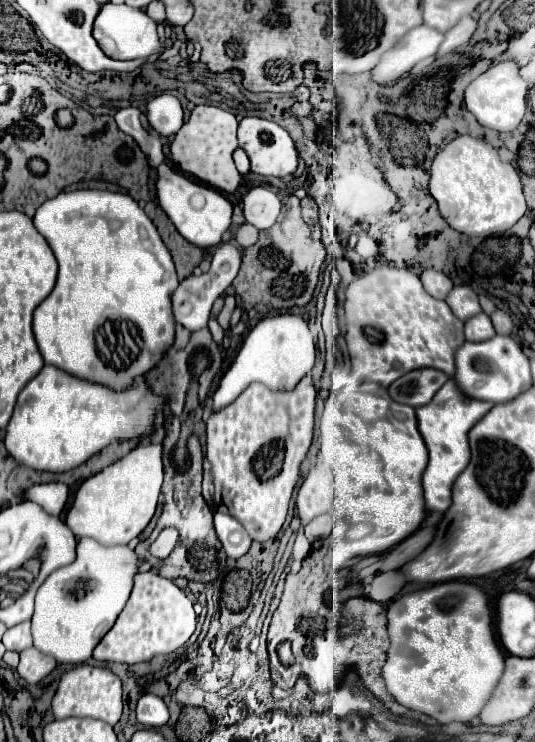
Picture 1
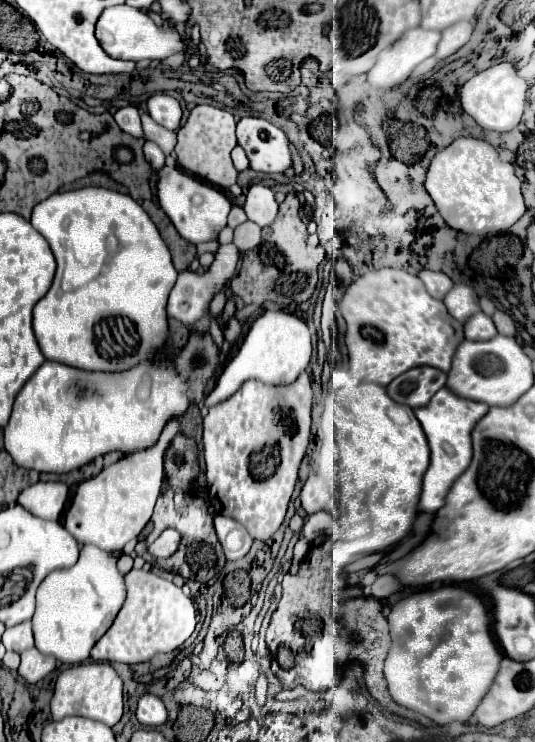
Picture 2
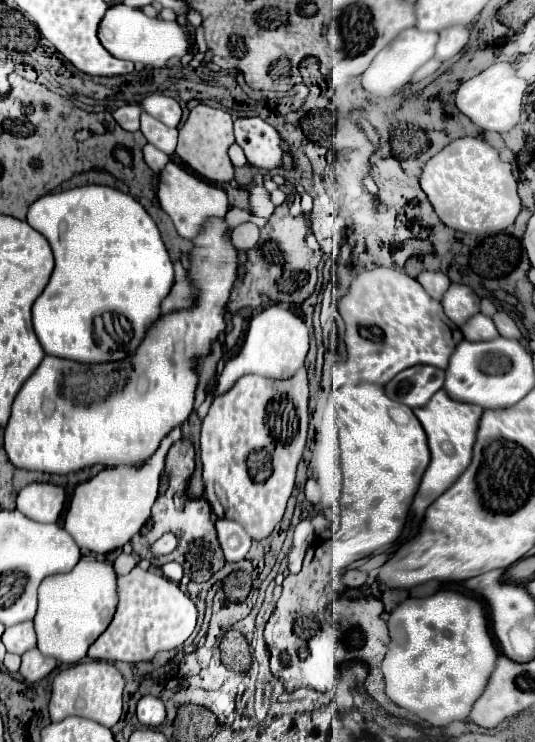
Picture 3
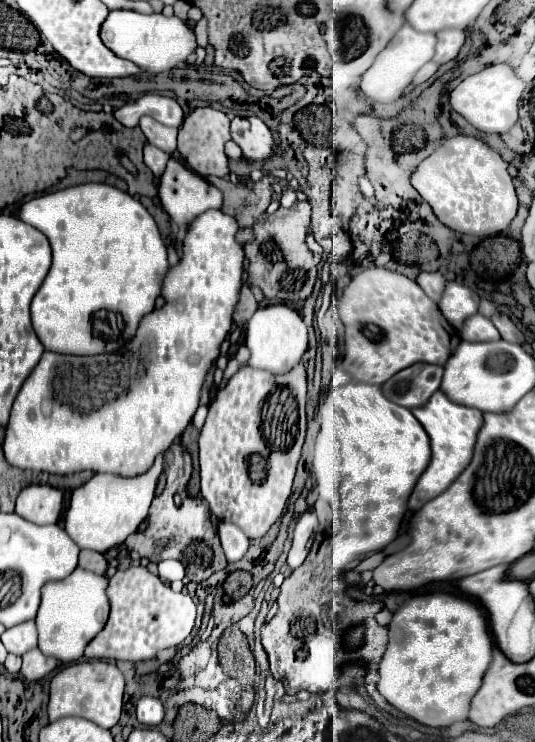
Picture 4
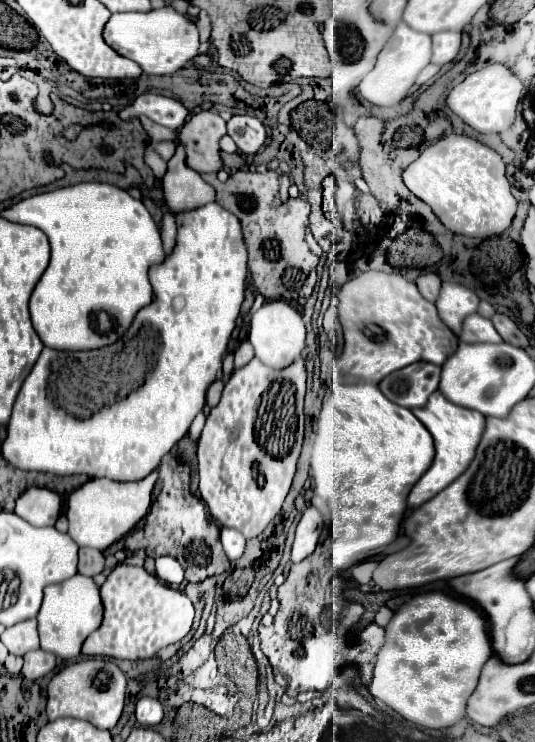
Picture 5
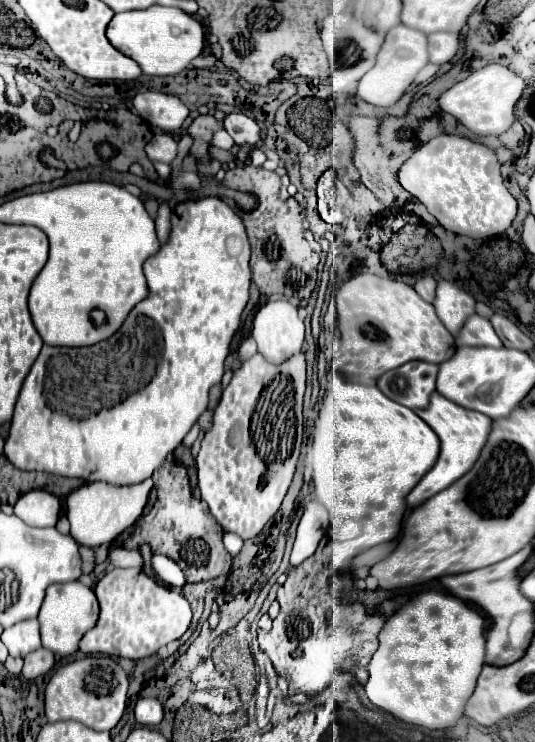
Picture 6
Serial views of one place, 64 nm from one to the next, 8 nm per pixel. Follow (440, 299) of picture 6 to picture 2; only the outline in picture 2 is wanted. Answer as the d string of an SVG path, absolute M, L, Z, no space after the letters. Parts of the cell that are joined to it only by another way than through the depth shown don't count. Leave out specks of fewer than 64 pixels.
M454 284L448 296L444 296L444 304L448 308L448 314L456 318L458 322L466 322L472 314L480 312L478 306L478 294L466 286L466 284Z

